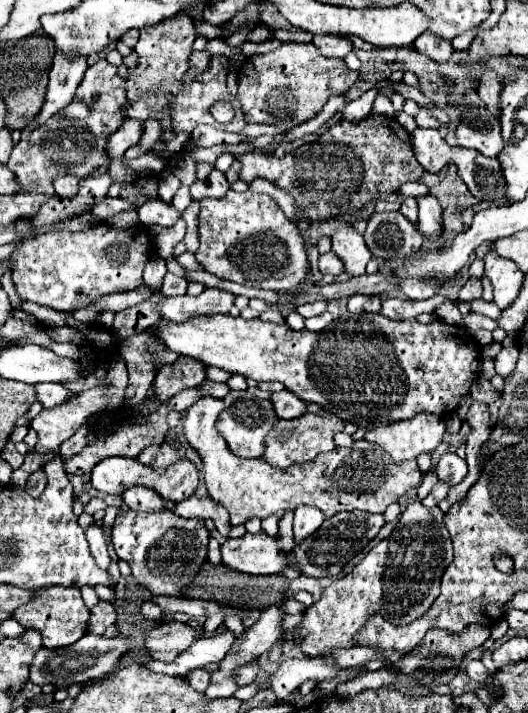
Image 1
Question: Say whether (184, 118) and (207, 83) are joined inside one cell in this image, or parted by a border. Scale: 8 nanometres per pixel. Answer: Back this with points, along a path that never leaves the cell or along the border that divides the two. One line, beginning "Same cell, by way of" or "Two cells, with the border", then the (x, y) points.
Same cell, by way of (201, 105)

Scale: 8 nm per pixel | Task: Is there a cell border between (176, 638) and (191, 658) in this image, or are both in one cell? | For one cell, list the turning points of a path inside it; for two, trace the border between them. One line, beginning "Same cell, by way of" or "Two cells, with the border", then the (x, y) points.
Two cells, with the border (154, 660), (172, 662), (180, 654), (183, 654), (184, 650), (188, 650), (199, 638)

